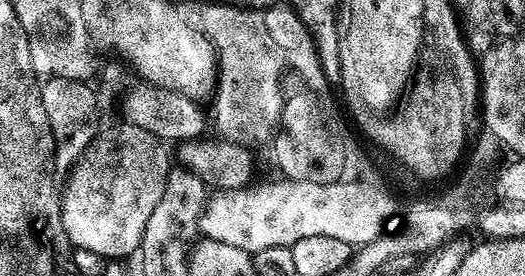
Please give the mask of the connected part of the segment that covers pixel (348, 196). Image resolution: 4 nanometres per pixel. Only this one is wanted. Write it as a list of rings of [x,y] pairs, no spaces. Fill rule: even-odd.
[[[278,177],[275,183],[254,186],[247,185],[235,191],[215,190],[207,198],[198,218],[199,232],[212,241],[224,241],[224,245],[236,245],[236,249],[251,253],[273,247],[290,248],[303,237],[336,237],[339,241],[348,241],[351,249],[357,249],[381,235],[395,218],[393,197],[384,188],[372,187],[369,182],[313,183]]]

